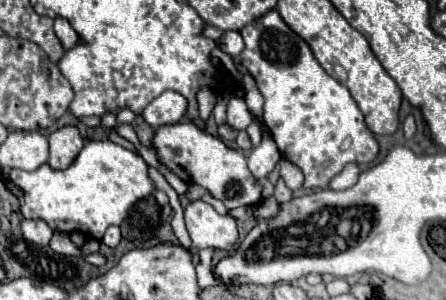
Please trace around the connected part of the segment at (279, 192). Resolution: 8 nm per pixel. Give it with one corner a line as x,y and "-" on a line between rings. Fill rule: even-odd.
282,178
275,185
274,197
279,204
288,202
292,198
292,192
287,188

